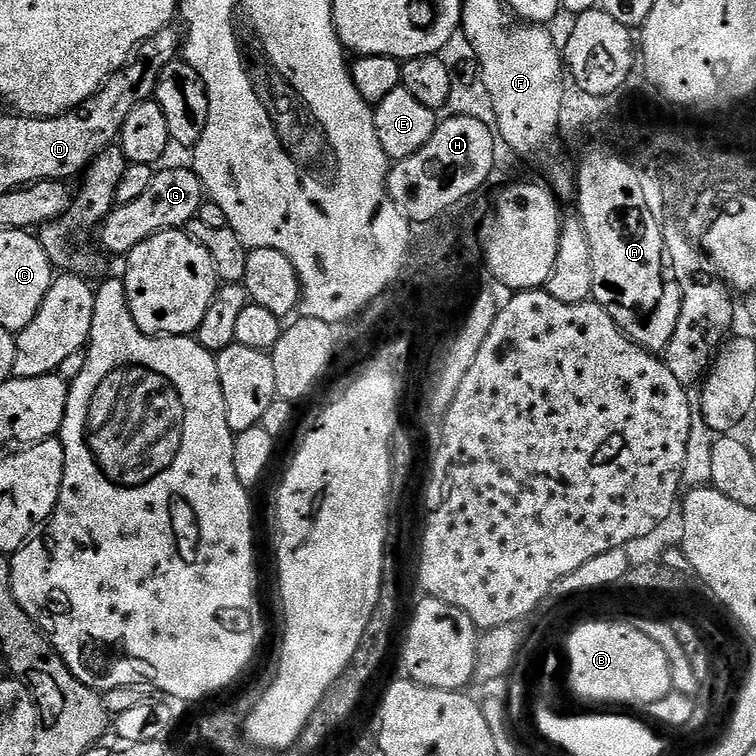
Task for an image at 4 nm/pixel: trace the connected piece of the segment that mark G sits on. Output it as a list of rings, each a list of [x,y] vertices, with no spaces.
[[[188,166],[163,168],[161,167],[153,175],[150,187],[139,198],[134,198],[134,202],[126,202],[113,208],[111,214],[100,225],[98,235],[100,235],[101,245],[99,244],[99,247],[105,253],[127,254],[146,238],[159,232],[183,229],[199,217],[200,208],[206,203],[206,193],[198,174]]]

